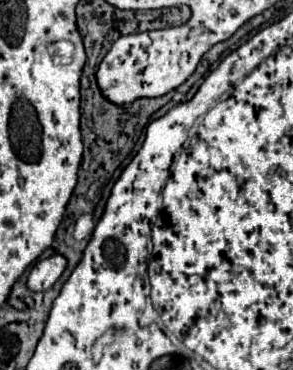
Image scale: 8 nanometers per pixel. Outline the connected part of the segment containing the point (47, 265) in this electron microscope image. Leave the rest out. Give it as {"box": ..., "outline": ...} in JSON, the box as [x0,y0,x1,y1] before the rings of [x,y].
{"box":[27,255,67,291],"outline":[[[51,255],[43,261],[37,261],[29,273],[27,287],[31,291],[47,291],[61,277],[65,265],[67,265],[67,261],[63,255]]]}

